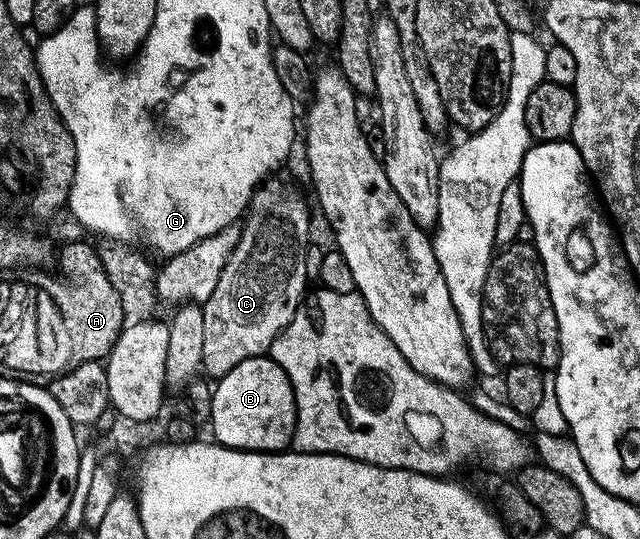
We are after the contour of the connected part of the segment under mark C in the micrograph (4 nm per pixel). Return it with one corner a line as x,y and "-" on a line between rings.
270,177
253,192
253,198
250,199
247,208
248,214
244,216
243,226
241,227
241,236
235,245
235,249
231,253
231,257
225,262
225,268
221,270
219,281
215,285
215,293
211,293
211,297
203,305
205,312
203,313
203,361
201,366
206,376
220,377
231,373
231,369
235,369
235,365
239,365
239,361
247,361
256,355
266,354
269,346
275,341
275,337
280,331
286,327
291,321
291,317
297,312
297,307
307,294
307,286
305,287
305,278
311,275
311,263
305,260
305,250
309,247
309,207
305,204
305,199
292,187
289,183
284,183
278,177

